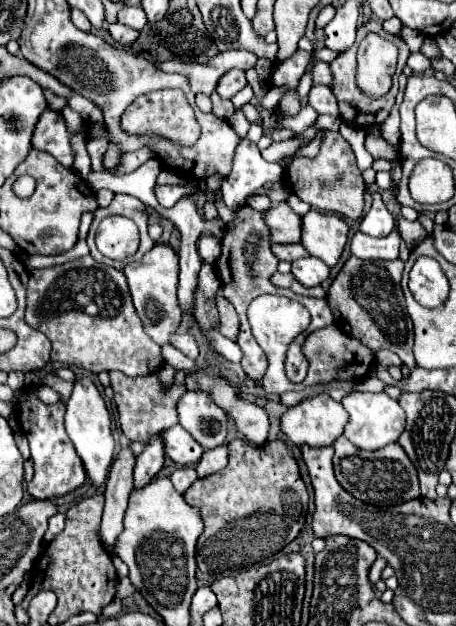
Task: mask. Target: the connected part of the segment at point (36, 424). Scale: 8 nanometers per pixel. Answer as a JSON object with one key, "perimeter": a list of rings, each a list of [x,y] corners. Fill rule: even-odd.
{"perimeter":[[[30,394],[26,402],[18,404],[16,412],[18,412],[20,428],[24,430],[30,442],[30,452],[32,452],[32,462],[34,462],[34,478],[28,482],[30,496],[36,500],[46,500],[46,498],[56,498],[56,496],[76,490],[86,480],[86,474],[66,434],[64,425],[66,403],[59,401],[58,404],[44,404],[36,396]]]}

